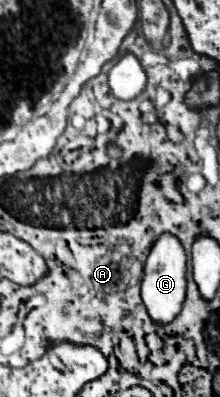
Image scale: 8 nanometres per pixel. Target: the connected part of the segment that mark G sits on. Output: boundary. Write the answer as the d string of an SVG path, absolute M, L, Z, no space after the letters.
M168 232L160 234L152 244L148 260L144 264L144 280L142 280L142 300L148 308L148 314L158 324L172 322L184 302L186 296L186 252L180 240Z

